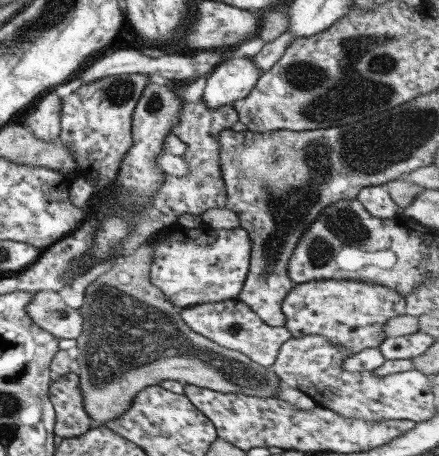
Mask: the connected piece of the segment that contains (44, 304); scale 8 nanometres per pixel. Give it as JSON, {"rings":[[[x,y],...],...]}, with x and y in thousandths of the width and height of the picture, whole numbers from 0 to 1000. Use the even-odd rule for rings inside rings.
{"rings":[[[121,636],[87,638],[77,645],[73,662],[59,673],[68,697],[75,697],[89,715],[128,741],[175,743],[189,730],[189,693],[180,680],[166,678],[134,649],[134,640]]]}

